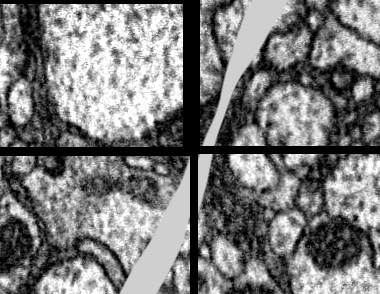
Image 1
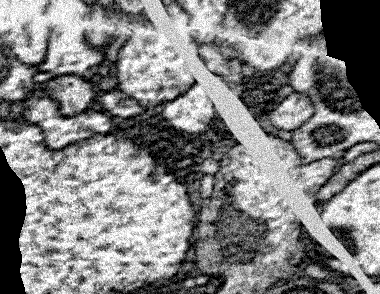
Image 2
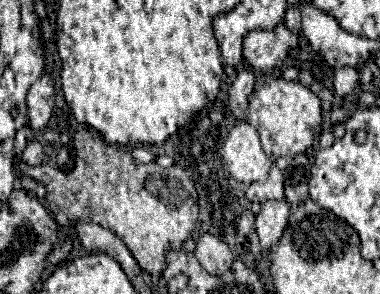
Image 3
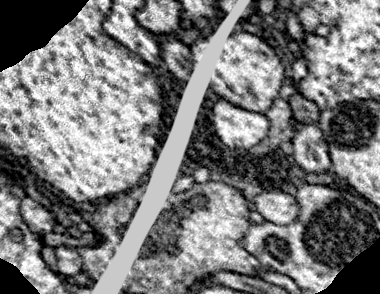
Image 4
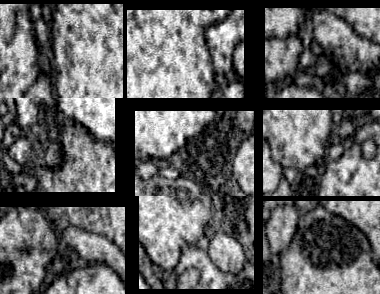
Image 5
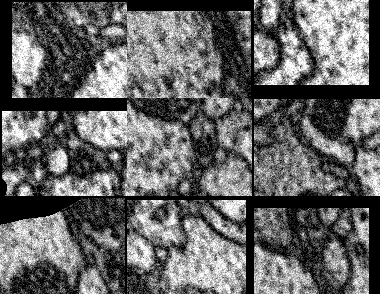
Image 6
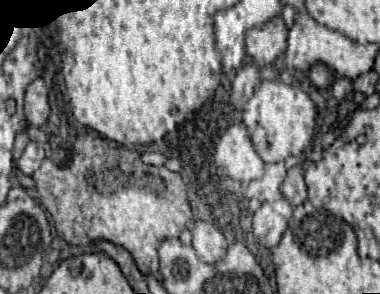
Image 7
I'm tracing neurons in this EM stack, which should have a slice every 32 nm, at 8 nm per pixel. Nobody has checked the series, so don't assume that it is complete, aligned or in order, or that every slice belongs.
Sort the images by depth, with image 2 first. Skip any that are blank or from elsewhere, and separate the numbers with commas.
2, 4, 7, 1, 6, 3, 5

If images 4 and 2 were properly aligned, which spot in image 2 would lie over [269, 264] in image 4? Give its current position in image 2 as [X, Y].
[337, 149]

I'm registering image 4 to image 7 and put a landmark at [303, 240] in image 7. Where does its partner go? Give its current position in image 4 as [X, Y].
[346, 141]

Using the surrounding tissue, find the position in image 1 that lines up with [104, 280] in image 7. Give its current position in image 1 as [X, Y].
[90, 283]

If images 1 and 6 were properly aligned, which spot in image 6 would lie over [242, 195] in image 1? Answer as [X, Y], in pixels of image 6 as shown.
[27, 22]

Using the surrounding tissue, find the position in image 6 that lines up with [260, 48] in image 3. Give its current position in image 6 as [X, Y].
[262, 51]

